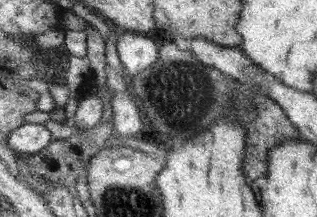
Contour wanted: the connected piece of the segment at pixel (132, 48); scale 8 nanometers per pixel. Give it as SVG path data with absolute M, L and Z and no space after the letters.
M125 32L118 37L117 49L130 76L151 68L158 60L159 44L151 36L139 32Z

